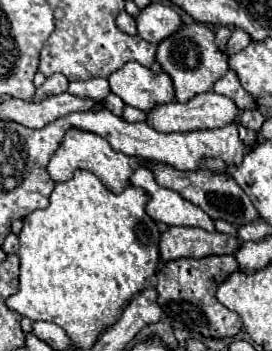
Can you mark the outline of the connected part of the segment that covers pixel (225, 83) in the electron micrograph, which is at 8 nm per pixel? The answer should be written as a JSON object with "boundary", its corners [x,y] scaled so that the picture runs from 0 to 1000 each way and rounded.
{"boundary":[[[838,202],[816,225],[801,225],[787,236],[787,259],[809,271],[838,271],[882,311],[941,311],[941,288],[934,271],[919,271],[890,242],[882,225],[868,214],[868,202]]]}

